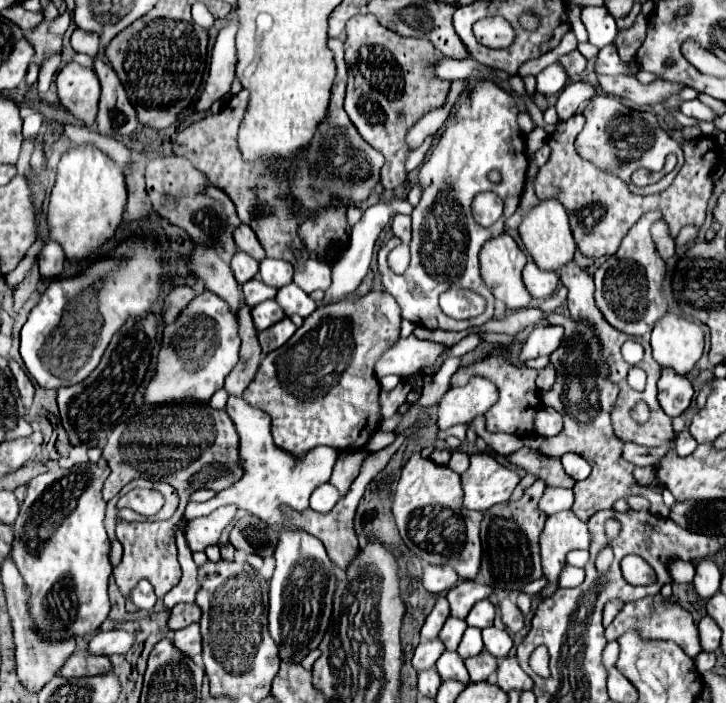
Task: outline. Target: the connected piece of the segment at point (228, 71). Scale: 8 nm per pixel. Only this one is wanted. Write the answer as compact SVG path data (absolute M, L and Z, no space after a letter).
M238 18L228 20L226 26L218 32L218 38L212 50L210 76L208 76L204 94L196 104L196 110L200 112L208 110L216 100L230 98L230 84L234 80L234 68L238 62L236 44L234 44L236 32L238 32Z

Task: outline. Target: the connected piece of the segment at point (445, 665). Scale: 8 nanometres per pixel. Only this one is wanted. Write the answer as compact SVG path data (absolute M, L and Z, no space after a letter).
M444 650L442 656L436 662L436 670L442 676L442 680L460 680L460 682L470 682L468 674L466 674L466 666L464 660L458 656L458 652L450 652Z

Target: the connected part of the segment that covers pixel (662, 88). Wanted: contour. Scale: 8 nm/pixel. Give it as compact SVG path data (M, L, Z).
M598 76L600 90L608 96L626 98L634 104L658 104L662 94L670 94L670 90L678 90L678 84L656 80L648 86L640 84L636 78L630 76Z

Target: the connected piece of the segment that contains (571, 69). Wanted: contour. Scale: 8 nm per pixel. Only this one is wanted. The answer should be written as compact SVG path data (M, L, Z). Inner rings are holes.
M574 50L574 52L566 54L566 56L562 56L560 64L566 68L568 76L574 76L574 74L580 74L586 68L586 58L578 50Z

